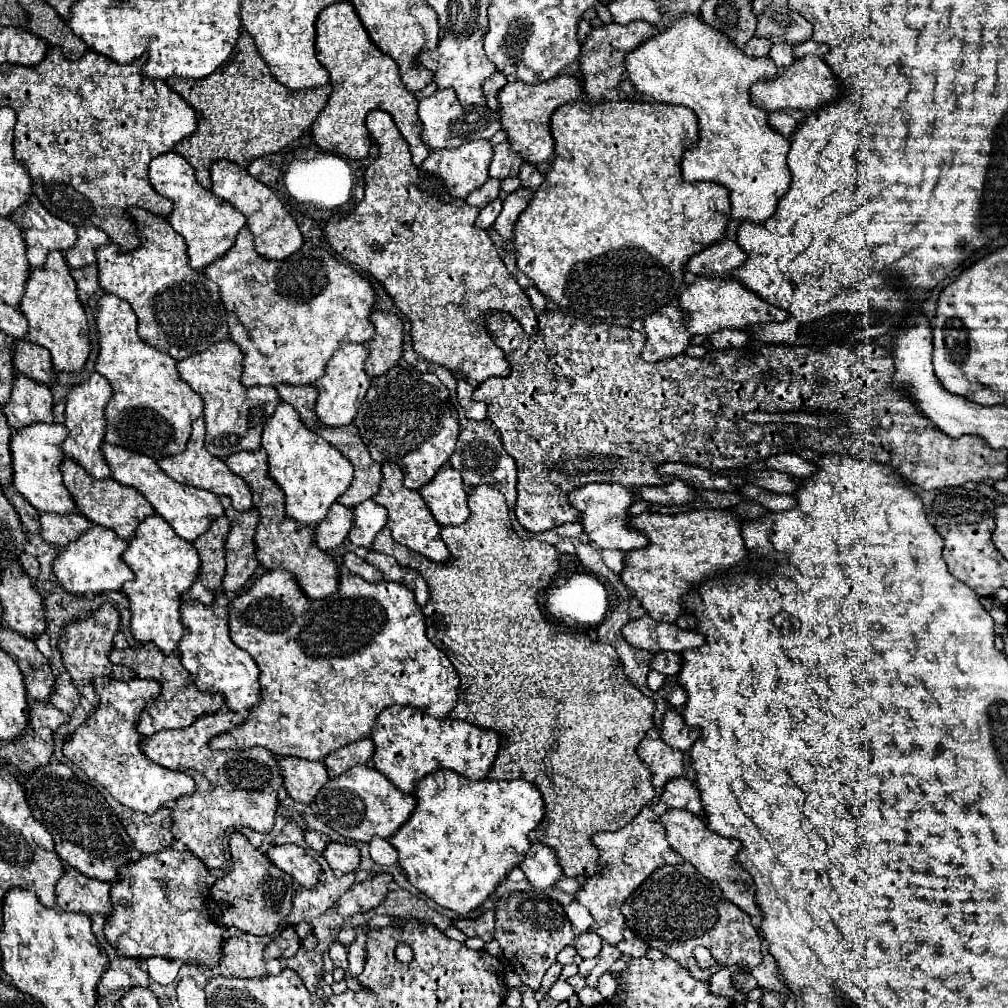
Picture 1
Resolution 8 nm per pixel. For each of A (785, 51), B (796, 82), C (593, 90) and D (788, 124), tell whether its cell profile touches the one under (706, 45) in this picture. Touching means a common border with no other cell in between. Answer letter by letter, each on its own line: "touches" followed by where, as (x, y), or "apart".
A: touches (774, 63)
B: touches (749, 94)
C: touches (633, 49)
D: touches (775, 129)

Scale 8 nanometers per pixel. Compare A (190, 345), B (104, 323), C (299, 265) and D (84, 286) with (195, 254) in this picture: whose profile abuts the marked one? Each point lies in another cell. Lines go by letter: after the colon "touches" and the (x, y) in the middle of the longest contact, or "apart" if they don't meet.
A: touches (184, 242)
B: apart
C: touches (226, 251)
D: apart

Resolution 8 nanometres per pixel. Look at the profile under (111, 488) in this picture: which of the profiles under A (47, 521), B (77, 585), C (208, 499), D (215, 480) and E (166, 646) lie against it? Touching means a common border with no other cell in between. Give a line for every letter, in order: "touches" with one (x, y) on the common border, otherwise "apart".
A: touches (84, 517)
B: touches (110, 529)
C: touches (136, 490)
D: apart
E: touches (137, 526)

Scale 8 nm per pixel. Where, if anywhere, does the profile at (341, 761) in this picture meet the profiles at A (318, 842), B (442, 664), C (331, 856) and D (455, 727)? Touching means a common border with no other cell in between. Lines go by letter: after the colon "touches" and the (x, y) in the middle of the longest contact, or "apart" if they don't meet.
A: apart
B: touches (345, 745)
C: apart
D: touches (373, 749)

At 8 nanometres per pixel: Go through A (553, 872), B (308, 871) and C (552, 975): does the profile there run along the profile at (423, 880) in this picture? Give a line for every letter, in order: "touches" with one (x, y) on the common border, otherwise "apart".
A: touches (524, 855)
B: apart
C: apart

